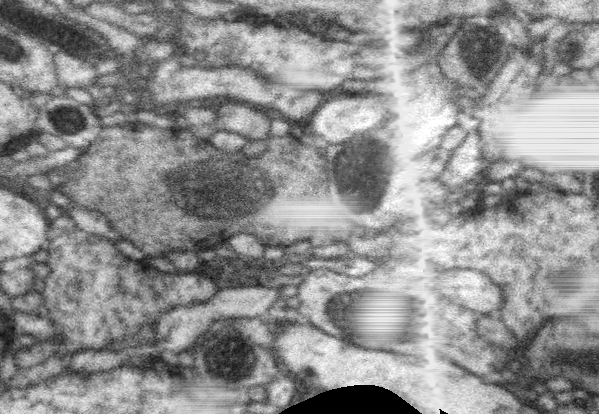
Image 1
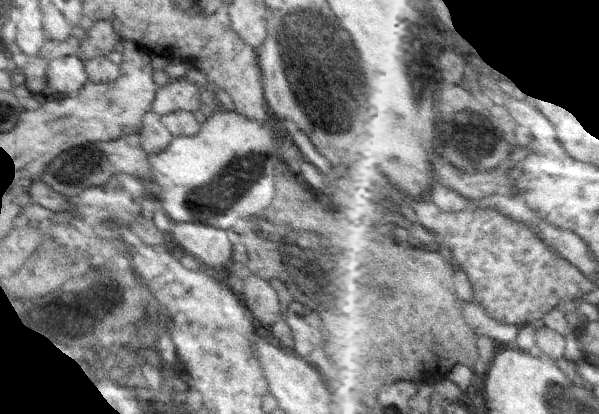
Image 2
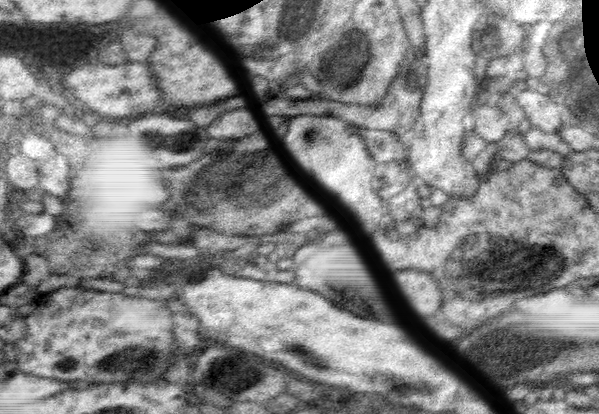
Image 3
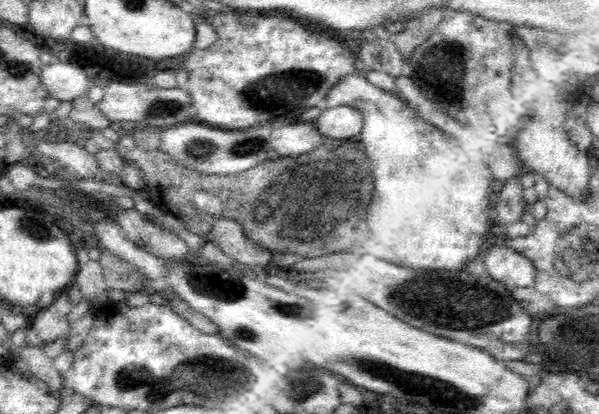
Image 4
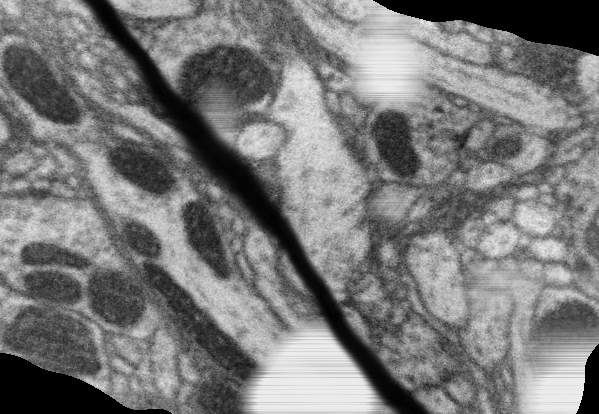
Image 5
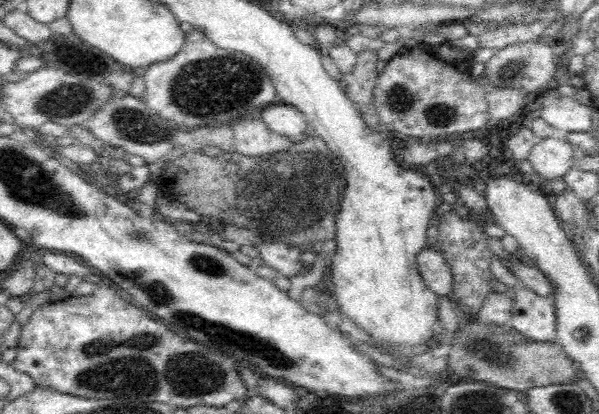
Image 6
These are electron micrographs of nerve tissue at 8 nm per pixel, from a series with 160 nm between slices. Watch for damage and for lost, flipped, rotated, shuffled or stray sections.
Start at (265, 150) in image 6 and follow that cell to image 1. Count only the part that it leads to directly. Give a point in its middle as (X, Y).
(247, 122)

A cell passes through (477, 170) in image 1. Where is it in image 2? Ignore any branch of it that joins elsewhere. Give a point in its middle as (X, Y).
(180, 93)

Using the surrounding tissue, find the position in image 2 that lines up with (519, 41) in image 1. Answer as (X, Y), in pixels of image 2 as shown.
(22, 152)

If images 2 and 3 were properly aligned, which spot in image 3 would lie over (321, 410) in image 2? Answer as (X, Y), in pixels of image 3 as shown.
(102, 93)

